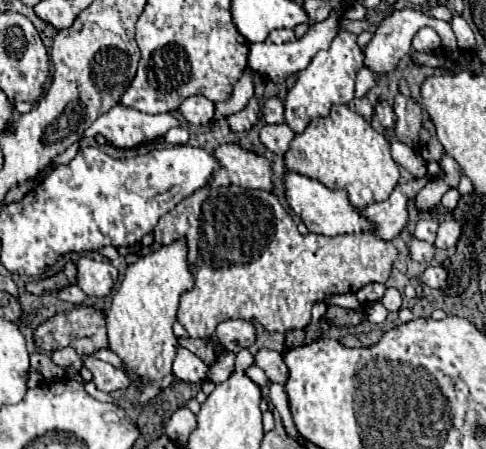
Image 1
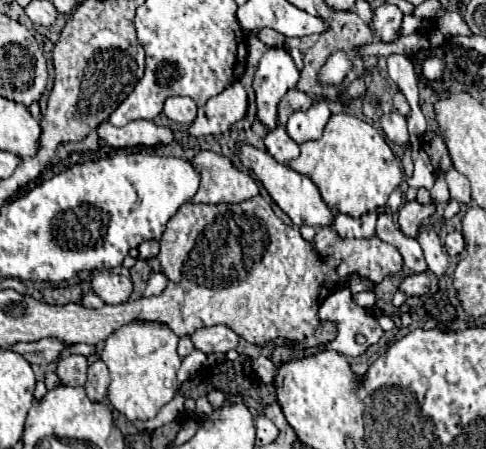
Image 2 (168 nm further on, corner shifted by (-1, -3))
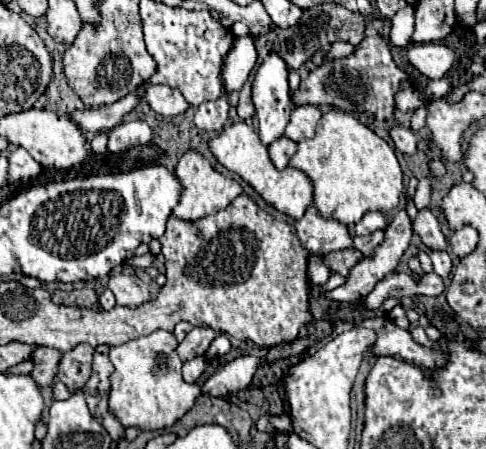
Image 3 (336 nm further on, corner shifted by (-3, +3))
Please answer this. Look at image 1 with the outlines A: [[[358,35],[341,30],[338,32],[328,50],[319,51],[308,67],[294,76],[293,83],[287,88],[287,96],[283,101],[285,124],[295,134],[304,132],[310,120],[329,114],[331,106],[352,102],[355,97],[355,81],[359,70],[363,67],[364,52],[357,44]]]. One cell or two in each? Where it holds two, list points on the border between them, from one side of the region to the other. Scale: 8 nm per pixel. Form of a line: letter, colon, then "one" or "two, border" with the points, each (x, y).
A: one

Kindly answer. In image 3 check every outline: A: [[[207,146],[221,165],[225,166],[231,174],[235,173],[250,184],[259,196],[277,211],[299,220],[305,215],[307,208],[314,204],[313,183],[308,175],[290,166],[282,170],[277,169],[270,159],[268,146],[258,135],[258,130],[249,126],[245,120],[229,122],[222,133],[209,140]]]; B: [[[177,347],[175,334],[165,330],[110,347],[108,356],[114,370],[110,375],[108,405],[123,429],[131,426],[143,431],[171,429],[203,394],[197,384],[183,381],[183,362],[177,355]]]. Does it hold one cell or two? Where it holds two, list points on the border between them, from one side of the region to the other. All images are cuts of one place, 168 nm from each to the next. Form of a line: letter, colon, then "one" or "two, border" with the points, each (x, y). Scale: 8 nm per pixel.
A: one
B: one

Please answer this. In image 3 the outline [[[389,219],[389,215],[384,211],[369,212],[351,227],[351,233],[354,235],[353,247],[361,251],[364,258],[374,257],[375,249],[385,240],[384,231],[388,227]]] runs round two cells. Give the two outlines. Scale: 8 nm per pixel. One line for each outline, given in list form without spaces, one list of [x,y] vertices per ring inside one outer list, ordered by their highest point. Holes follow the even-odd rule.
[[[384,211],[369,212],[357,224],[351,227],[351,233],[354,236],[367,235],[374,233],[374,231],[385,231],[388,227],[389,215]]]
[[[377,230],[371,234],[354,236],[353,247],[361,251],[364,258],[371,259],[383,240],[385,240],[384,231]]]

